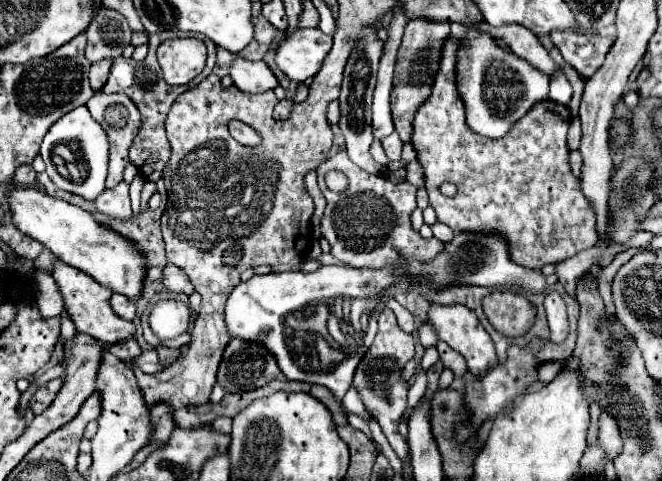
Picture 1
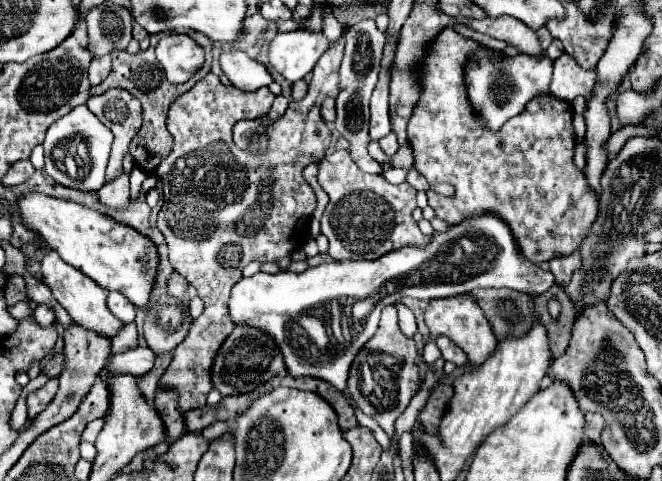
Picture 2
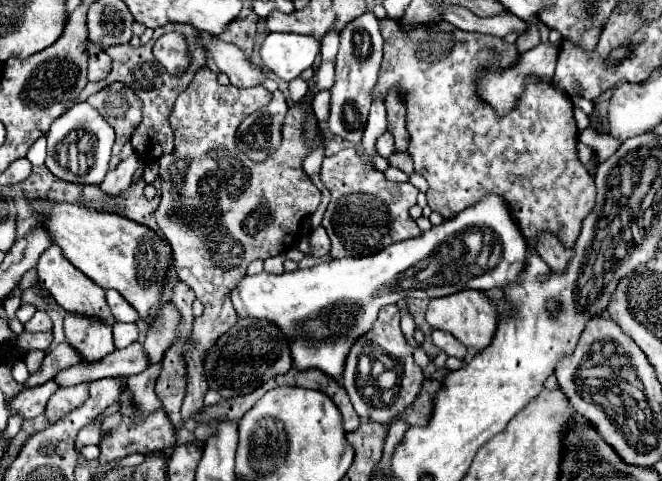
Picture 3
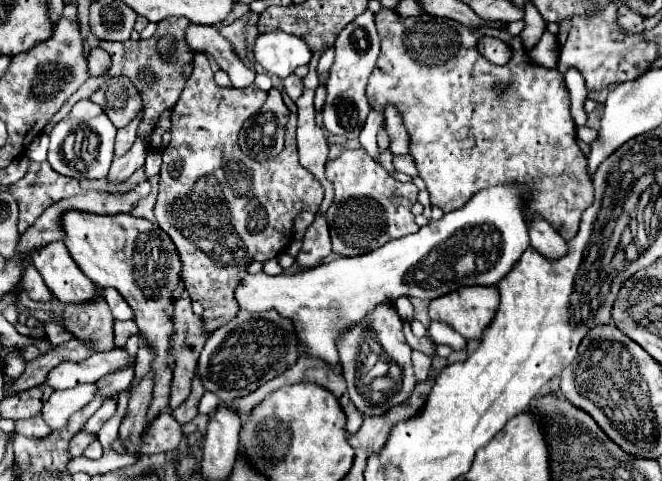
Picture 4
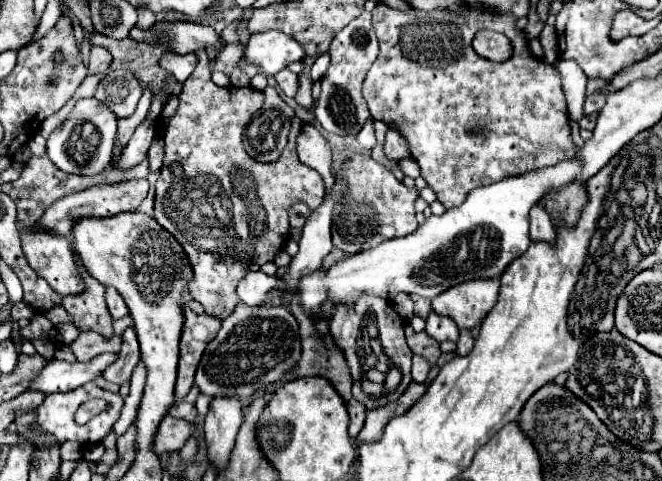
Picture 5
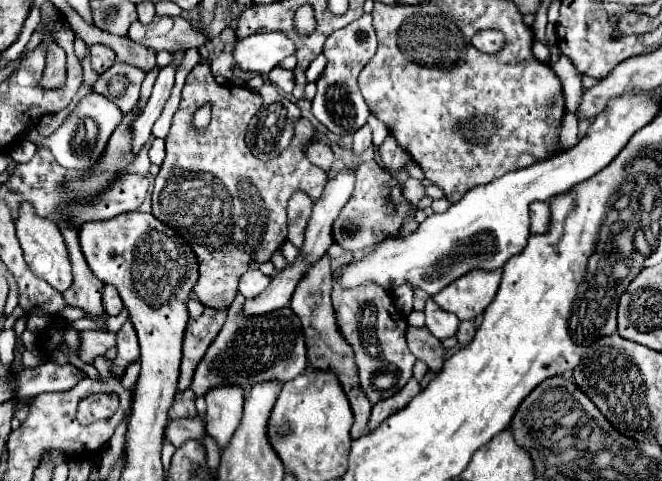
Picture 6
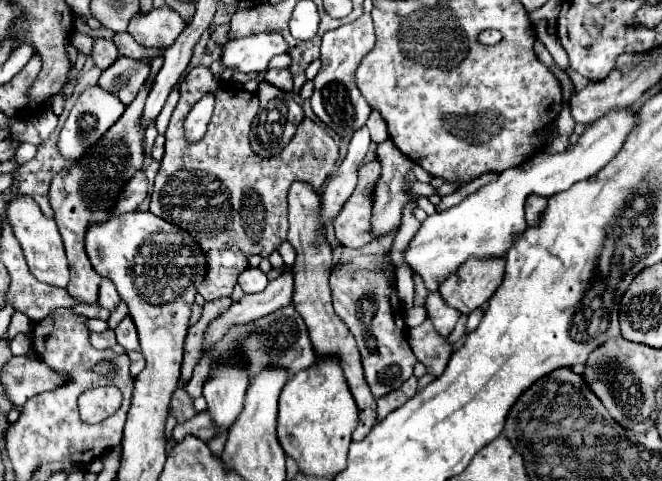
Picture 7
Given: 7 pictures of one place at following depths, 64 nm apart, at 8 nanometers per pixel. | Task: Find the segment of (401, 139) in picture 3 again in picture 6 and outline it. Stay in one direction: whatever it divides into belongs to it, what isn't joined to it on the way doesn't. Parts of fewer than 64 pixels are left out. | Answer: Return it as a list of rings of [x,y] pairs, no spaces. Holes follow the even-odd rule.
[[[388,136],[384,140],[384,144],[380,146],[378,152],[380,152],[380,158],[382,158],[382,162],[384,162],[384,166],[388,168],[390,174],[404,170],[406,164],[410,162],[410,156],[396,144],[396,140],[392,136]]]

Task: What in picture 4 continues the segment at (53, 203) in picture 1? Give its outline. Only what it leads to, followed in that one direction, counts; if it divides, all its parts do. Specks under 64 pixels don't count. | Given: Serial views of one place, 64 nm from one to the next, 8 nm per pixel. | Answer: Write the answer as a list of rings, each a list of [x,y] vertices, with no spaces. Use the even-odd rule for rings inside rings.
[[[66,212],[62,216],[66,232],[66,246],[82,272],[100,288],[116,288],[134,312],[140,338],[154,352],[152,374],[154,390],[152,402],[146,412],[146,424],[152,424],[156,416],[168,408],[170,384],[172,384],[172,336],[174,336],[174,292],[180,284],[180,256],[172,238],[148,218],[132,214],[98,216],[88,212]]]

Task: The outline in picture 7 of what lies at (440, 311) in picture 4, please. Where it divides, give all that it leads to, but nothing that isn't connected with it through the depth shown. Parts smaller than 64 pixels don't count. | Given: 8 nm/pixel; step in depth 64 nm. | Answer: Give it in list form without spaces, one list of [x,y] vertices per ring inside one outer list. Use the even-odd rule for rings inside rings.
[[[468,260],[448,280],[440,280],[440,294],[448,306],[470,314],[502,284],[506,260]]]

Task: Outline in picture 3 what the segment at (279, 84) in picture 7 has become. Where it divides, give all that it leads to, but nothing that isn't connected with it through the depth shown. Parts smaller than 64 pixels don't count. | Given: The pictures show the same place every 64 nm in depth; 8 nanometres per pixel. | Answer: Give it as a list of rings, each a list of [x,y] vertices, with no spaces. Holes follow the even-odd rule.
[[[296,78],[296,80],[292,80],[288,84],[288,90],[290,90],[290,98],[294,102],[300,102],[306,96],[306,92],[308,92],[308,84],[302,78]]]

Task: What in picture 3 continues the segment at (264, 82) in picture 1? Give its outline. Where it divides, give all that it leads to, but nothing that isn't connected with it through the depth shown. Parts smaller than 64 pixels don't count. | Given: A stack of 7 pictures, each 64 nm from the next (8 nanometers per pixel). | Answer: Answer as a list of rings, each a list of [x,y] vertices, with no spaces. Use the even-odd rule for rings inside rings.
[[[198,32],[196,42],[210,52],[210,56],[216,60],[216,66],[220,72],[228,74],[230,84],[236,88],[250,88],[258,86],[264,80],[264,74],[260,68],[250,64],[250,60],[242,54],[242,50],[234,44],[228,44],[220,40],[218,36],[208,36],[206,32]]]

